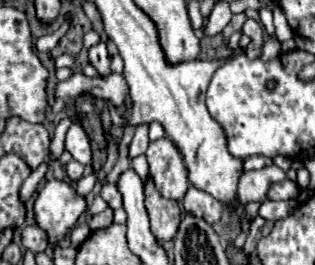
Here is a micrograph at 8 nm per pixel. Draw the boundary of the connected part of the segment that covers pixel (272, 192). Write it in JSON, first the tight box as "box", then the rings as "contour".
{"box":[266,179,298,201],"contour":[[[284,179],[284,181],[280,181],[280,183],[274,183],[274,185],[268,189],[266,197],[268,197],[268,199],[274,199],[274,201],[288,201],[288,199],[296,197],[296,193],[298,193],[298,185],[292,183],[292,181],[288,181],[288,179]]]}

